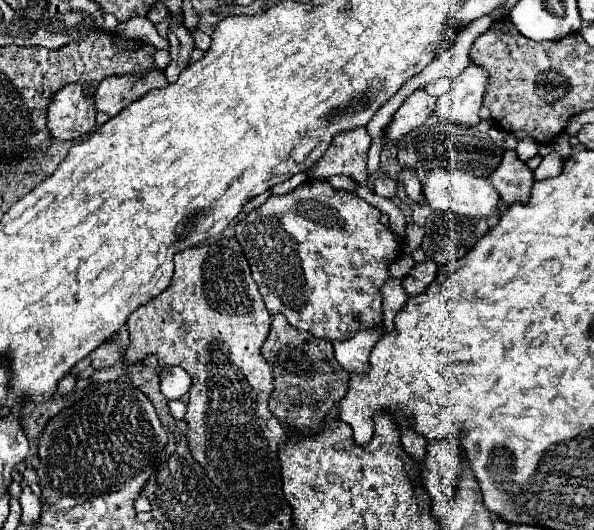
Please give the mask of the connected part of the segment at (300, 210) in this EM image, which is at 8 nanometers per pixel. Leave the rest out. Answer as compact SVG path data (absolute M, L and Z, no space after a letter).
M306 180L304 184L300 184L298 188L294 188L292 192L288 194L282 194L282 196L270 196L262 206L258 206L256 210L244 214L236 226L236 240L240 242L242 250L244 250L244 256L248 258L250 262L250 268L252 268L252 278L256 280L256 284L260 286L260 294L266 302L266 308L276 314L284 314L290 322L290 326L296 326L298 330L304 330L308 334L314 334L316 338L326 338L326 340L346 340L350 336L354 336L356 332L364 330L364 328L376 328L382 324L382 294L380 294L380 288L382 284L390 278L388 274L388 266L400 256L402 252L402 240L396 238L388 226L380 224L380 210L370 206L366 200L362 200L360 196L356 196L354 192L344 192L344 190L334 190L328 180Z

